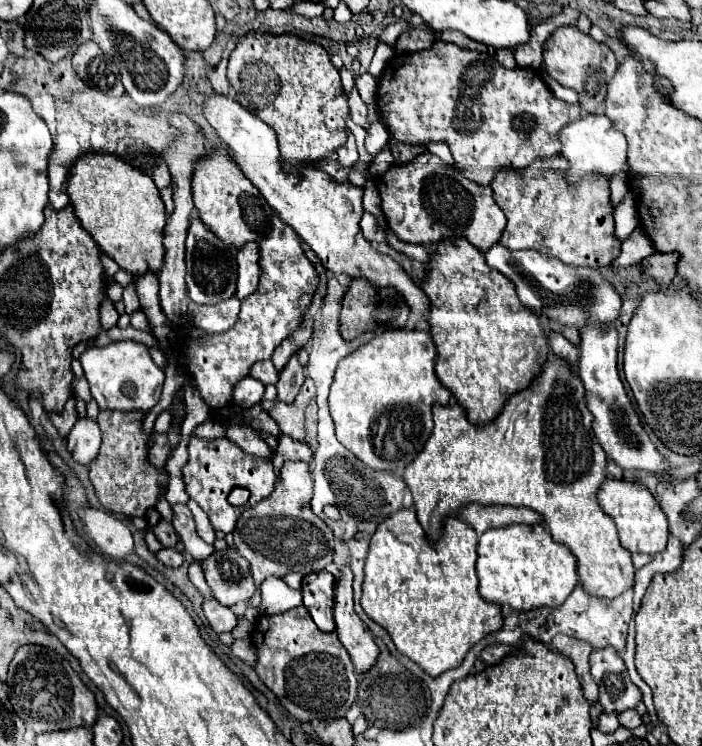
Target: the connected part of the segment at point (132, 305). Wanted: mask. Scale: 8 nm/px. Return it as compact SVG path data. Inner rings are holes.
M130 282L126 288L124 288L124 304L126 304L126 314L132 314L136 310L140 310L140 302L138 302L138 296L136 296L136 284Z

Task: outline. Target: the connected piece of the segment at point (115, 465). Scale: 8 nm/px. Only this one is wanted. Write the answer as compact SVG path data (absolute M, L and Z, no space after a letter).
M100 410L98 424L102 430L102 446L92 460L92 486L104 508L124 516L144 516L148 508L158 504L158 498L166 492L168 472L152 468L148 462L148 434L144 434L142 412Z

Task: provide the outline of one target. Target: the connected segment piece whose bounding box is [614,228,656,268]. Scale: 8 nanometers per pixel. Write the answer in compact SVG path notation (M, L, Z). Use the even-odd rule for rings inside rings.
M636 228L624 242L622 242L622 252L618 256L618 260L614 260L614 266L618 268L628 268L640 260L644 260L646 256L654 254L656 248L652 244L652 240L648 238L646 232L642 232L642 228Z

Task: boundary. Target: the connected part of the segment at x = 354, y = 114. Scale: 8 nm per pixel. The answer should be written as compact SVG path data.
M352 88L348 92L348 104L350 104L350 118L352 118L352 122L360 124L362 128L368 130L370 124L366 122L366 104L362 102L362 98L360 98L360 94L358 94L356 88Z

